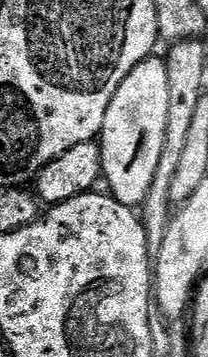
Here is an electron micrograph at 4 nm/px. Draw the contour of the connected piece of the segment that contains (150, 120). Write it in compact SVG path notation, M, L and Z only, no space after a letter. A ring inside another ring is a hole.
M152 57L141 61L121 81L113 101L109 105L109 113L105 113L103 133L98 140L101 161L103 162L102 178L107 179L110 194L132 209L138 208L149 193L149 185L153 185L153 177L157 173L157 161L161 161L161 149L165 145L165 121L169 117L169 81L167 65L162 58Z

